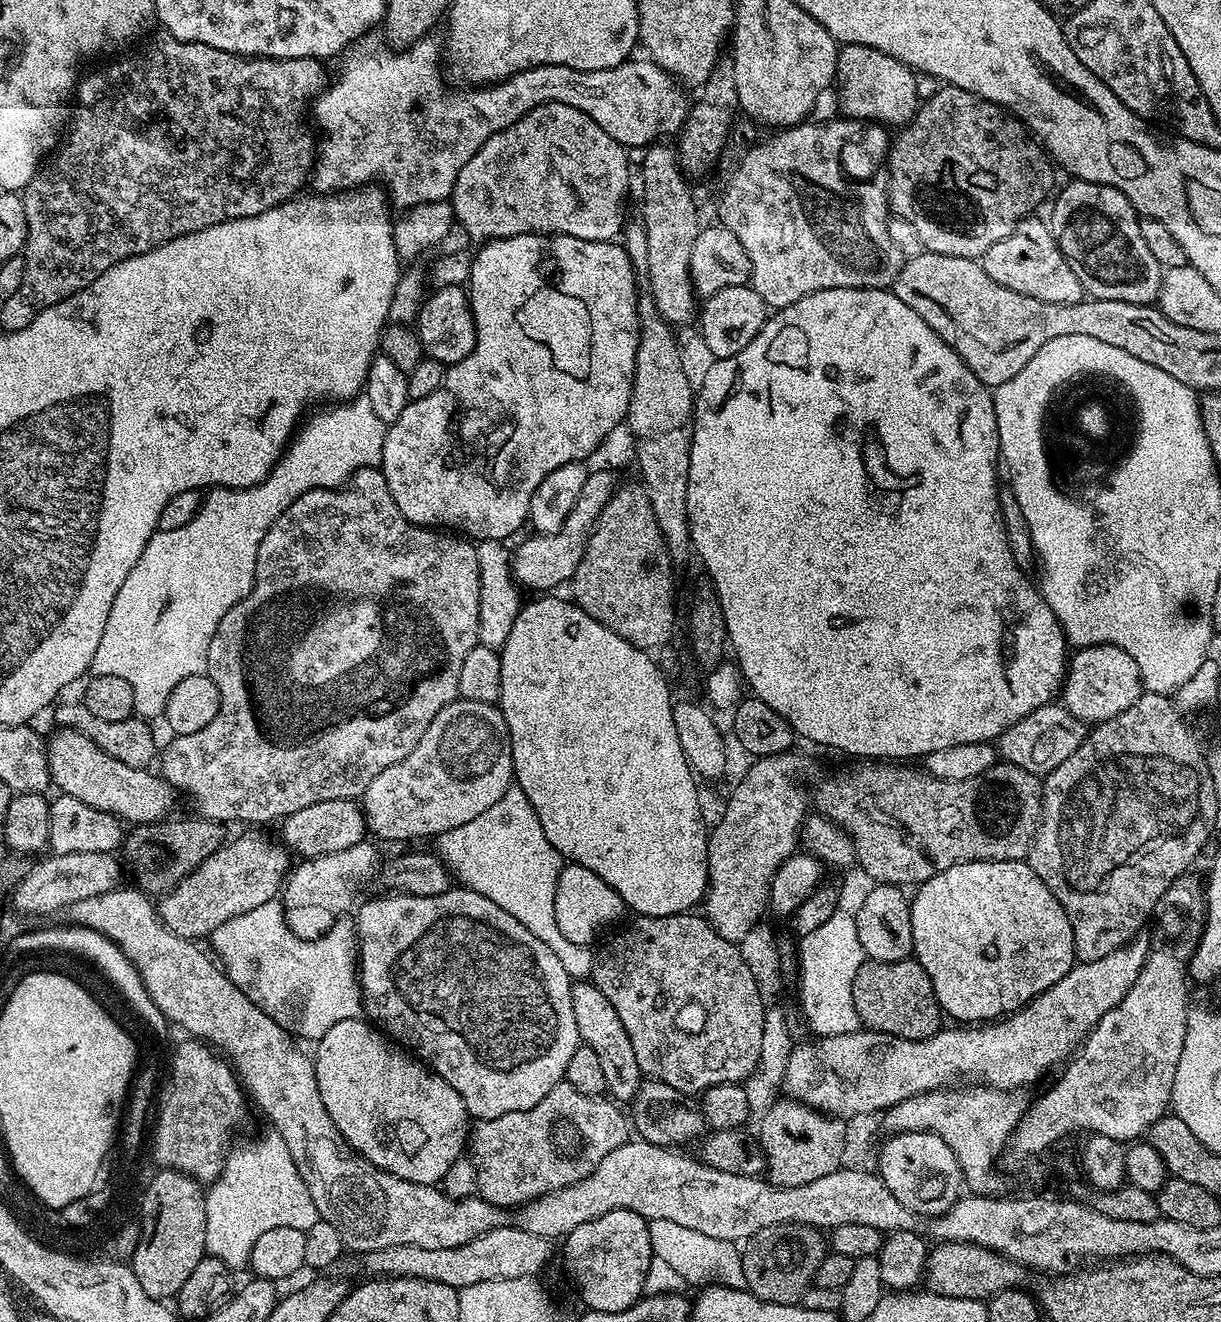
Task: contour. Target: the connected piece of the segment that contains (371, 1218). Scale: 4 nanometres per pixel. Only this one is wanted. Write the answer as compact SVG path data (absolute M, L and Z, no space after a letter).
M132 886L129 892L124 891L82 898L66 909L67 919L73 925L97 931L117 944L122 954L137 968L141 983L169 1025L176 1027L177 1024L188 1031L185 1033L189 1037L226 1052L224 1054L234 1067L251 1103L264 1111L265 1118L272 1123L269 1124L271 1131L279 1134L282 1142L286 1142L286 1150L290 1150L290 1158L294 1158L294 1166L298 1166L298 1174L302 1174L302 1182L306 1182L310 1198L314 1198L320 1219L330 1222L334 1230L338 1230L340 1243L345 1249L353 1248L359 1254L367 1254L390 1246L413 1244L422 1246L422 1250L442 1250L462 1246L495 1228L509 1227L509 1213L481 1200L479 1195L463 1198L447 1196L439 1187L400 1180L394 1174L374 1166L365 1156L357 1156L342 1138L334 1122L330 1122L330 1114L326 1114L326 1108L322 1106L313 1057L309 1053L307 1056L292 1041L291 1034L280 1025L283 1023L277 1017L266 1015L261 1008L254 1006L254 1002L250 1002L250 998L246 998L246 994L242 994L242 990L238 990L238 986L231 984L214 963L213 957L199 948L199 943L182 938L165 927L153 901L148 901L151 900L149 893L140 891L136 886Z

